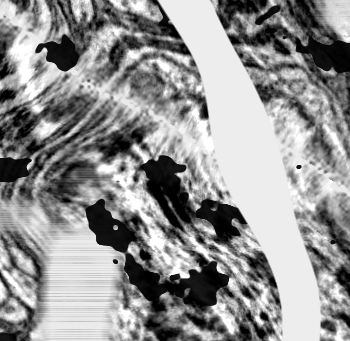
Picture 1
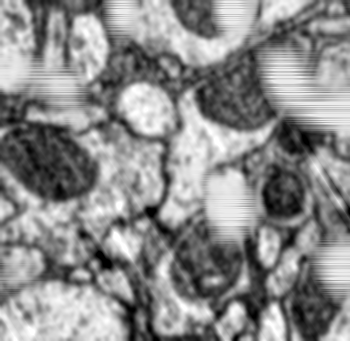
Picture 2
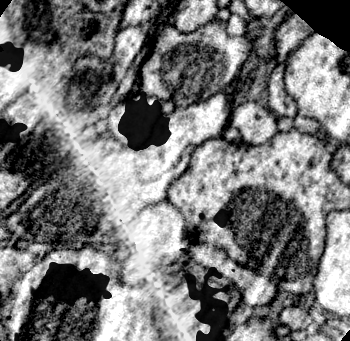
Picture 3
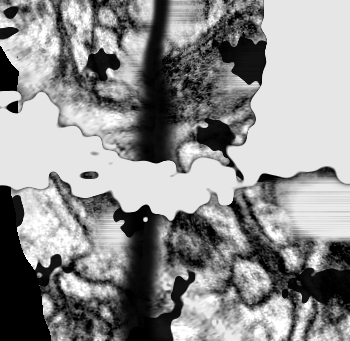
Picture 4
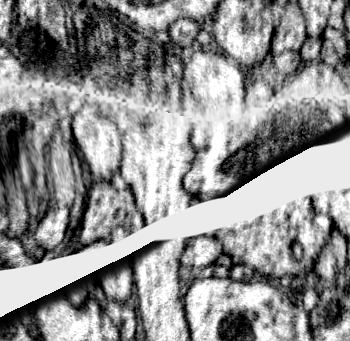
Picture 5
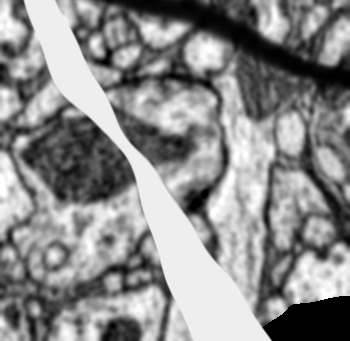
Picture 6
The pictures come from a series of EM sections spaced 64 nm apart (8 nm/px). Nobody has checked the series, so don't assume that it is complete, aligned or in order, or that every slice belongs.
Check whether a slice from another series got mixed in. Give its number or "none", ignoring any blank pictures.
1

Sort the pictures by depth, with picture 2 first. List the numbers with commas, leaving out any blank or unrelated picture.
2, 3, 4, 5, 6

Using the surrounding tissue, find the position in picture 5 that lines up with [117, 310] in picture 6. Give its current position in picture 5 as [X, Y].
[238, 298]

